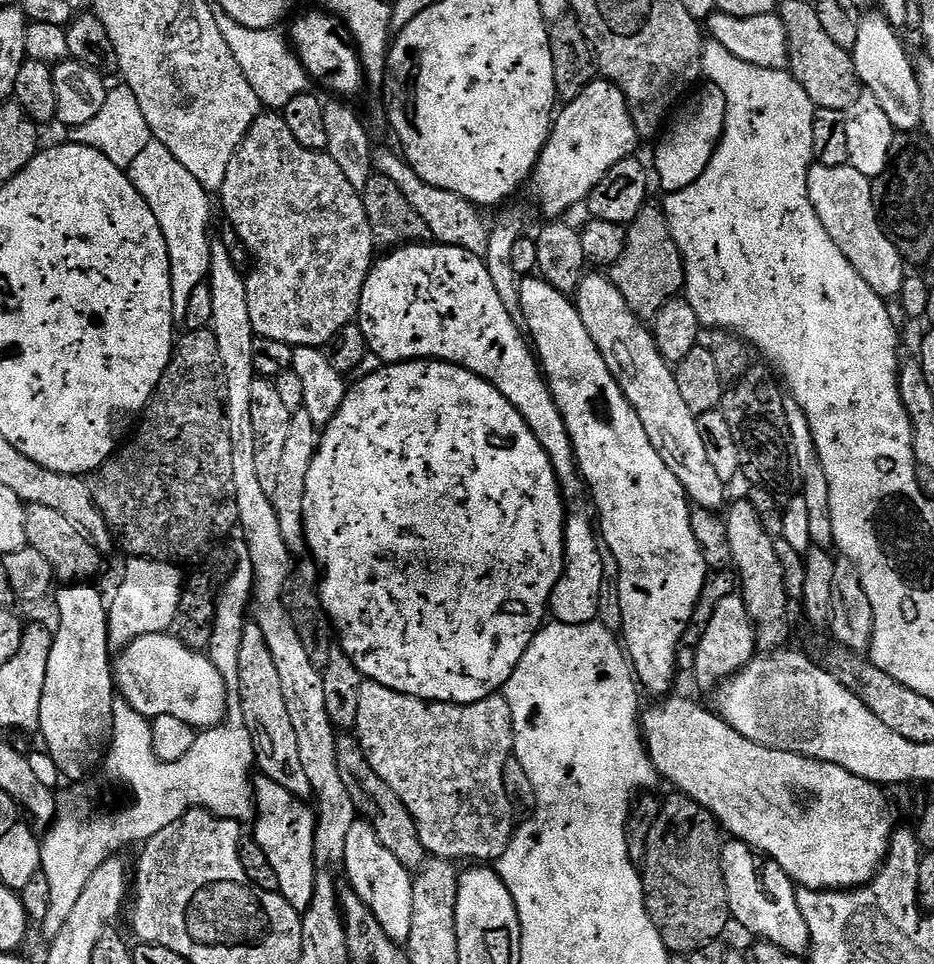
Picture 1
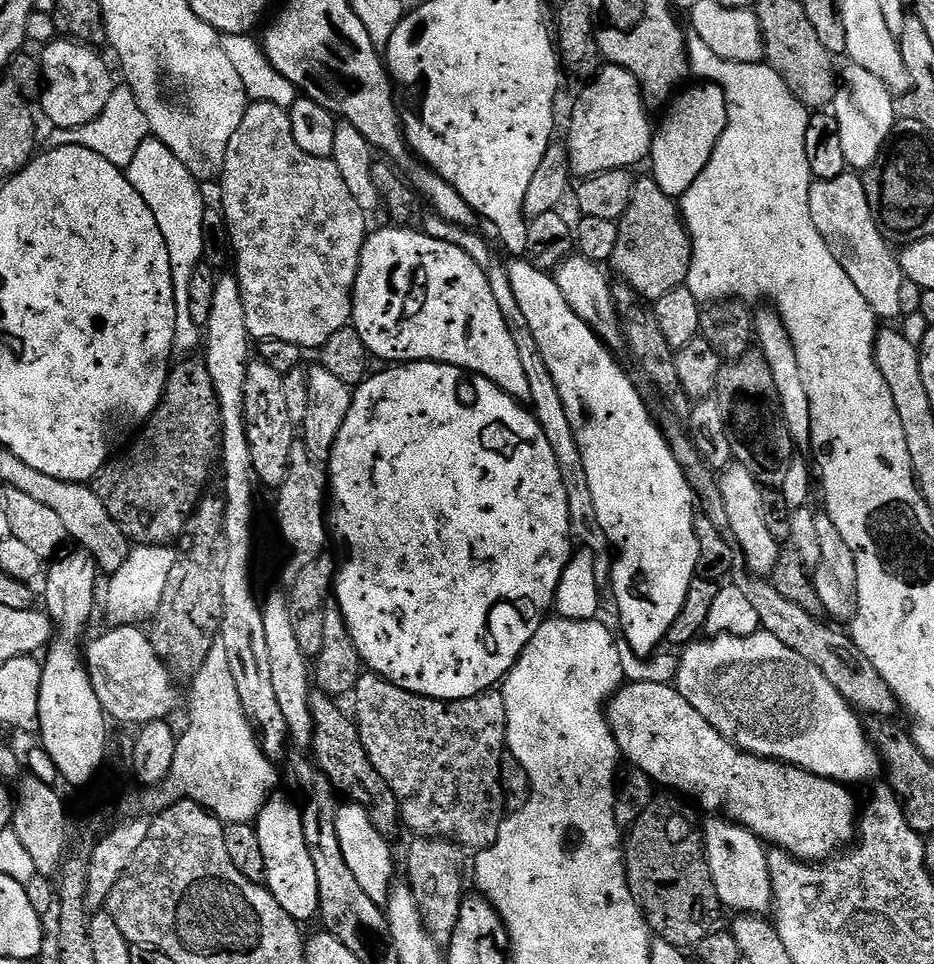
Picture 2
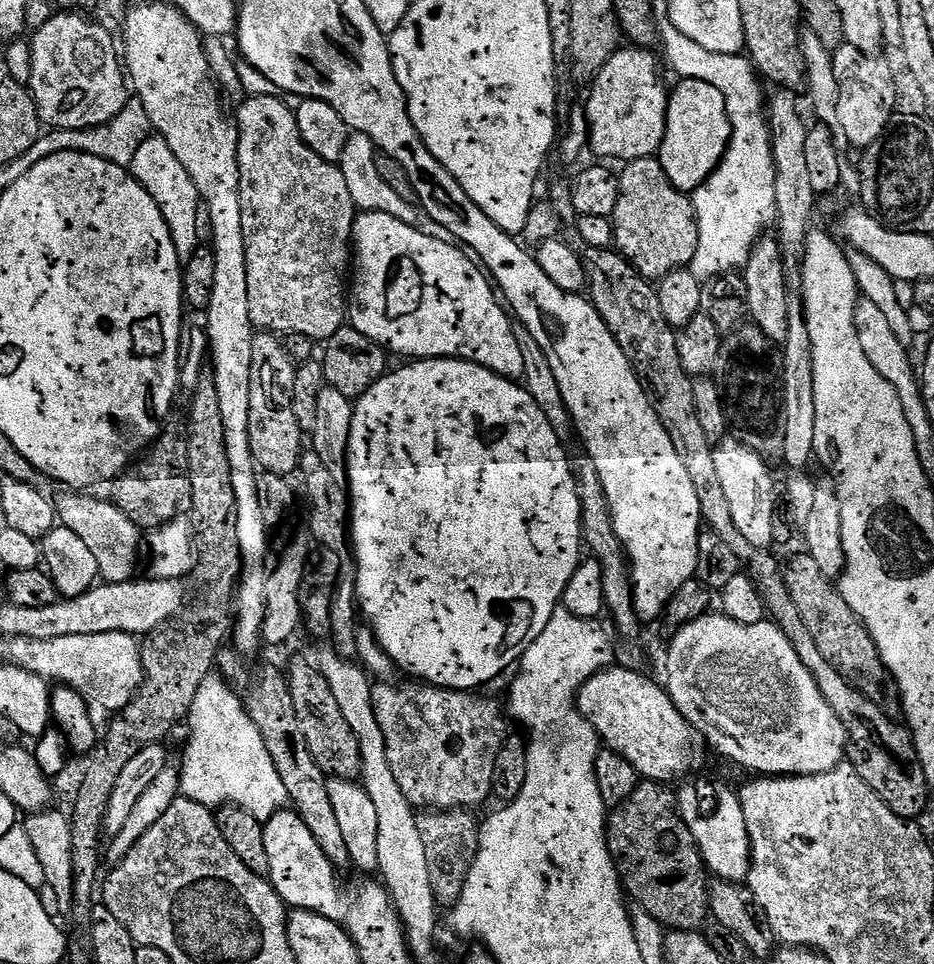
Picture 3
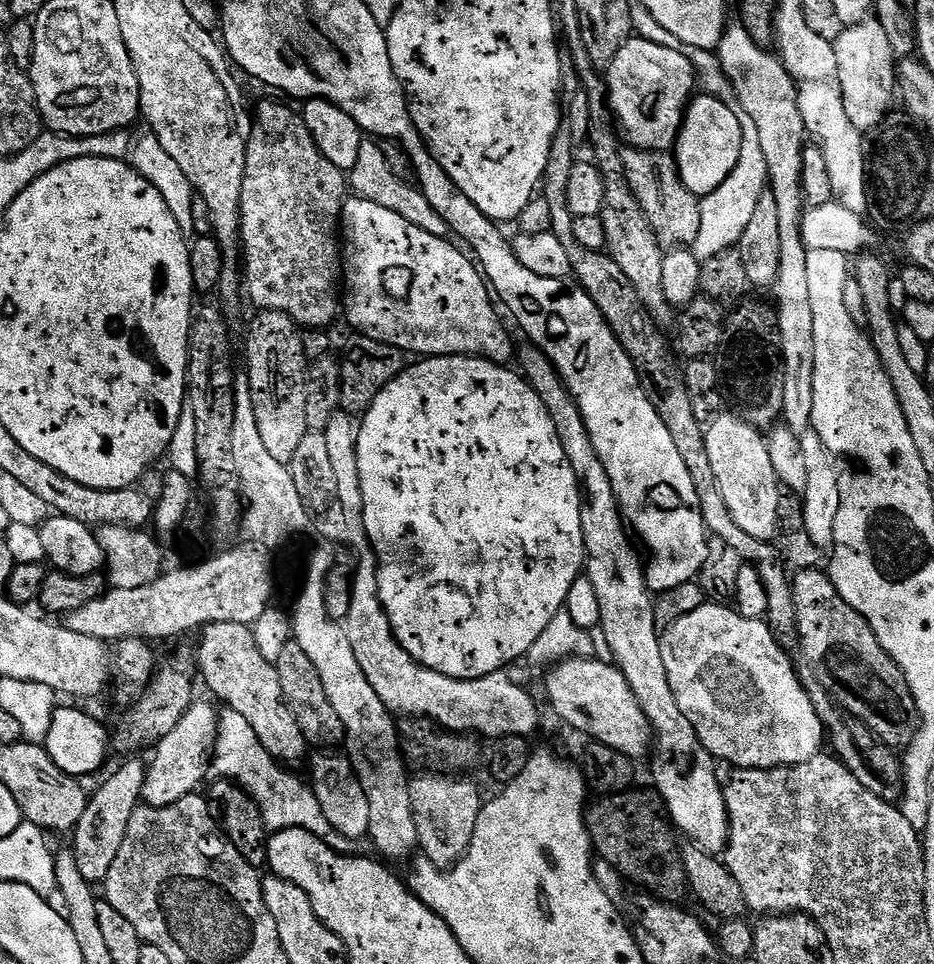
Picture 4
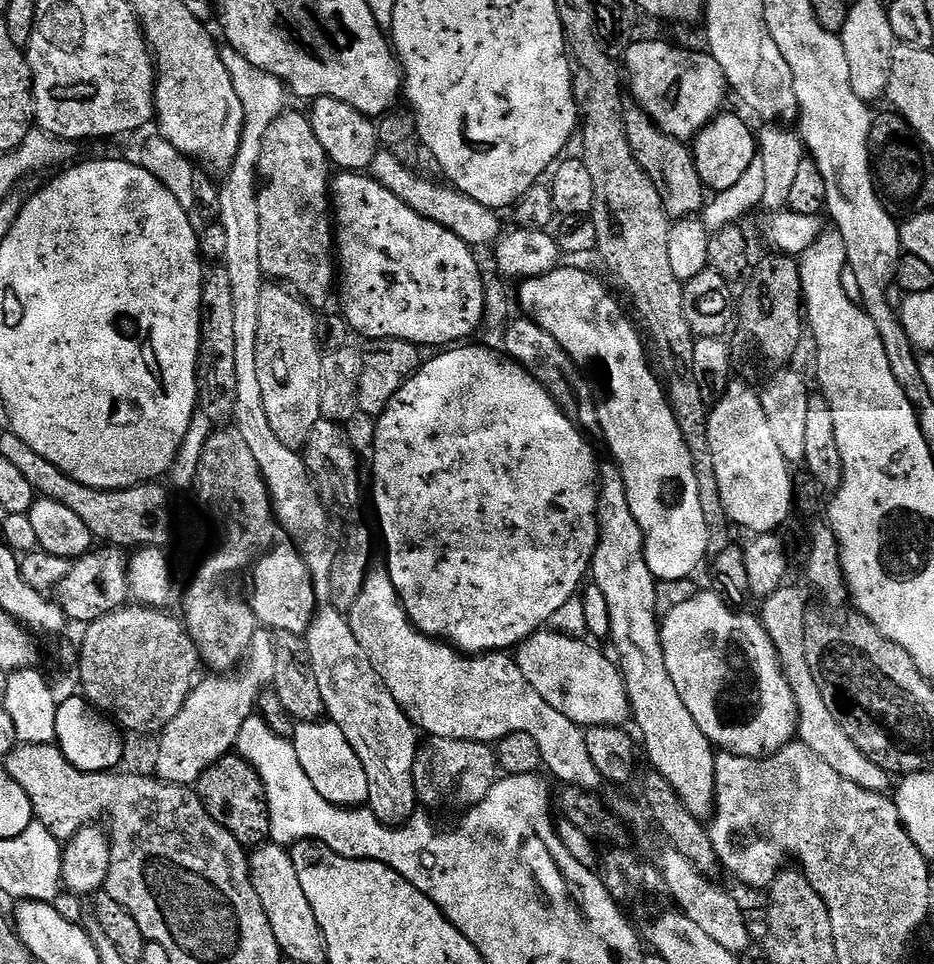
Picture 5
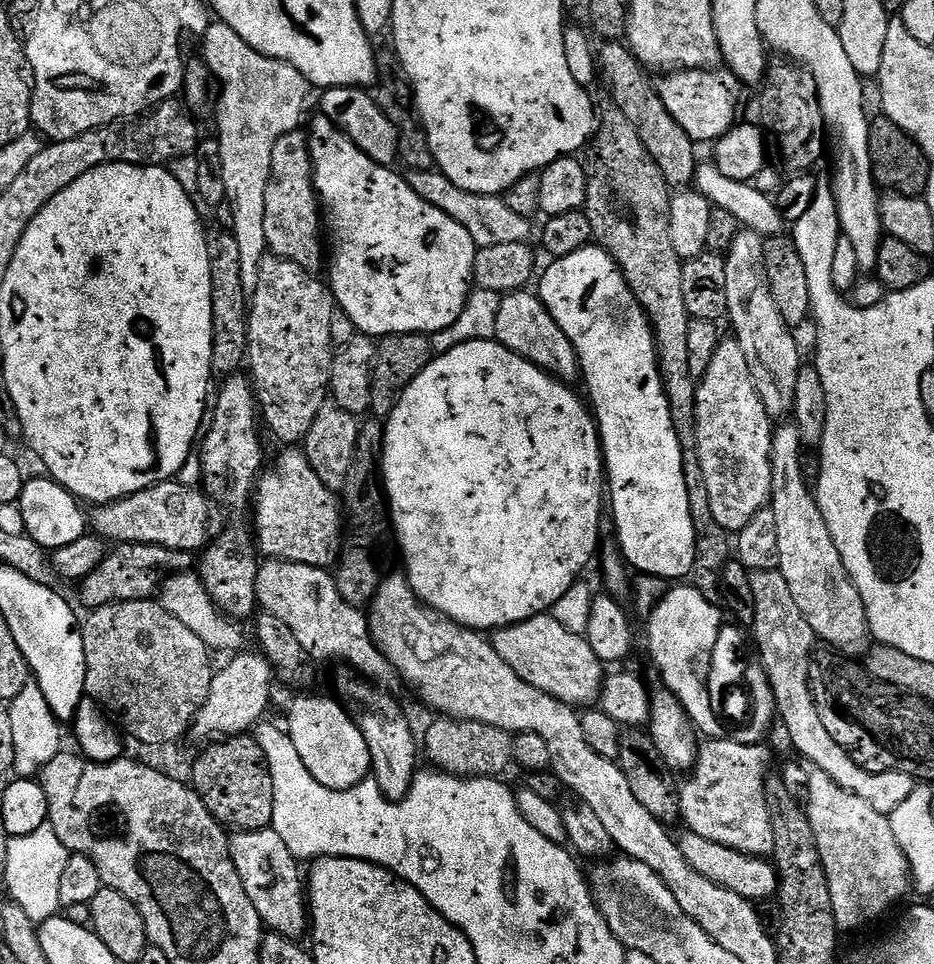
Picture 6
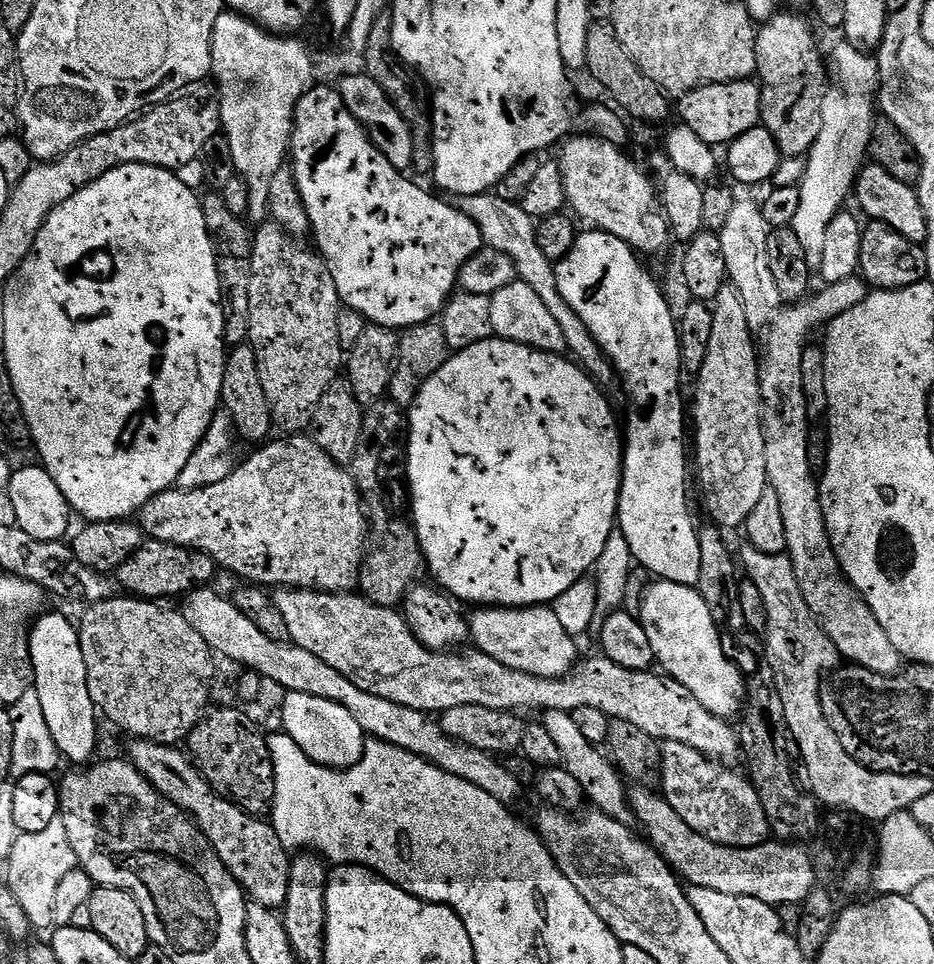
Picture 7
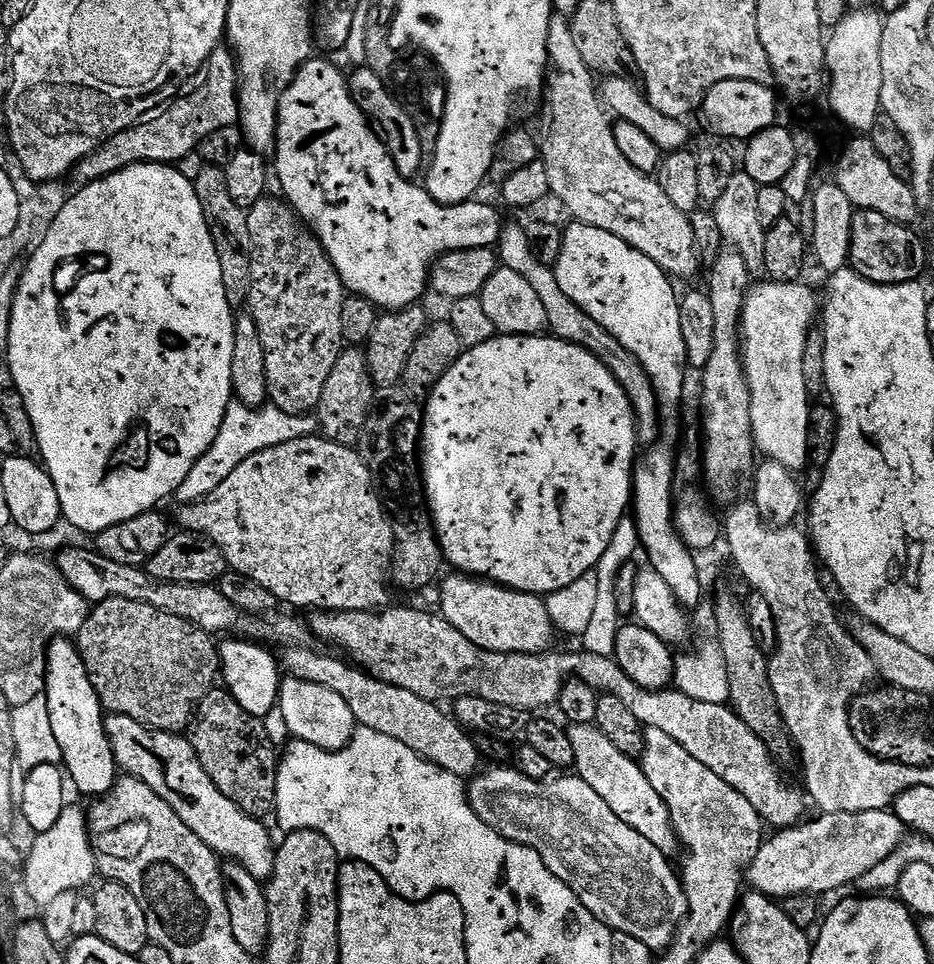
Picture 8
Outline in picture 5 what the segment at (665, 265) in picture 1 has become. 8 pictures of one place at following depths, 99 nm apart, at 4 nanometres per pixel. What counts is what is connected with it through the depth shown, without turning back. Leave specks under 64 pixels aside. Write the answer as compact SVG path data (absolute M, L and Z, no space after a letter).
M639 106L625 107L626 138L630 141L630 150L634 150L634 158L638 158L638 166L646 170L650 182L658 186L658 194L662 194L662 206L673 221L696 218L703 213L706 205L706 189L702 178L698 178L698 166L692 157L692 148L685 141L670 138L653 122L643 108Z

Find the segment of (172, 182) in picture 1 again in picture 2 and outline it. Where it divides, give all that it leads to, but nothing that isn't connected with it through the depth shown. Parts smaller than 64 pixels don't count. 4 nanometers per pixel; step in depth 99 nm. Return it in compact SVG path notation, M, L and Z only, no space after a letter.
M155 138L138 146L138 154L134 154L134 162L130 162L126 175L130 186L142 194L146 206L154 210L154 218L158 218L158 230L162 230L162 238L166 238L166 250L170 250L170 274L176 299L172 360L179 362L193 359L202 348L202 328L194 323L190 315L190 278L204 259L202 228L206 202L200 193L201 185L190 174L190 170L186 170L186 166L182 166L182 162L178 162L178 158L174 158L174 154L170 154L170 150L166 150L166 146Z

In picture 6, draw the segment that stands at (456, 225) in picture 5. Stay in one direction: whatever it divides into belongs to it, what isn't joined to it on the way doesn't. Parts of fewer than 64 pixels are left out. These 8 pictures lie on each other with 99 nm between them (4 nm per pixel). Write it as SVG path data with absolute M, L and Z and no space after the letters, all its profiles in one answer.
M438 170L409 171L406 179L416 194L430 202L430 206L438 206L442 214L450 214L454 222L466 226L466 230L470 230L470 238L474 238L477 249L502 246L504 240L522 244L531 241L531 236L533 239L533 221L522 214L514 214L514 210L510 210L510 206L506 206L506 202L500 196L470 194L470 190L462 190L462 186L454 186L454 182L450 182L450 178L446 178Z

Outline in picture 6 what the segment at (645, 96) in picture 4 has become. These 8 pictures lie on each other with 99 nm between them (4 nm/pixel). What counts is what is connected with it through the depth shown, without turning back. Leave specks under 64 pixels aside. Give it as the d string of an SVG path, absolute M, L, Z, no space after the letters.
M681 68L659 78L661 80L657 79L655 85L663 105L666 110L670 110L670 114L674 114L674 122L678 122L678 126L686 130L692 141L718 141L737 123L736 107L740 104L742 85L733 72L710 68Z

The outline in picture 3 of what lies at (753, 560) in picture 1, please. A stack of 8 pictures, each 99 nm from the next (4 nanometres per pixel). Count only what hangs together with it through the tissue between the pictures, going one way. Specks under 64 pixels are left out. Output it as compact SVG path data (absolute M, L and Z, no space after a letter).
M735 438L725 439L714 448L714 466L718 470L722 491L730 502L730 511L734 518L734 526L759 548L768 550L773 547L774 510L778 503L776 484L772 481L773 469L764 463L754 450L750 450Z

